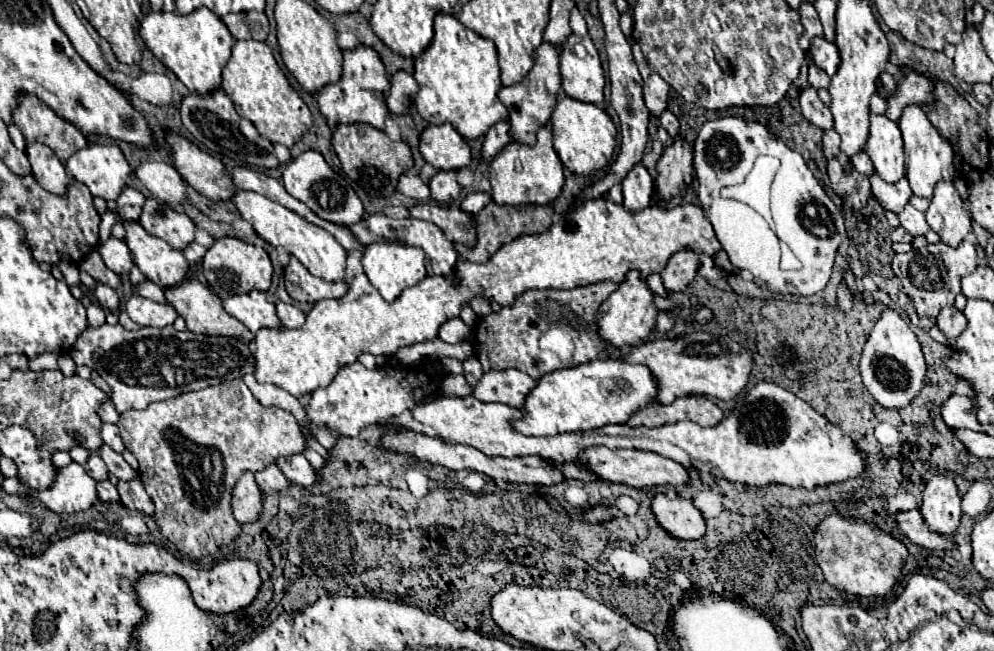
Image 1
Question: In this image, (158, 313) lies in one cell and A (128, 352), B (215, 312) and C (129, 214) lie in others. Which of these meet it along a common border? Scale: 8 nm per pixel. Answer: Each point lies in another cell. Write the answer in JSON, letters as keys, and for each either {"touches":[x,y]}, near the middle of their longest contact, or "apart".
{"A":{"touches":[156,327]},"B":{"touches":[173,308]},"C":"apart"}

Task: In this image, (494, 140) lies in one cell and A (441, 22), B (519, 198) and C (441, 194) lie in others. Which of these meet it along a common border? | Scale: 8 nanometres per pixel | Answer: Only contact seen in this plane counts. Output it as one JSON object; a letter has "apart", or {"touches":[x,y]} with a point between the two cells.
{"A":{"touches":[495,124]},"B":{"touches":[499,151]},"C":"apart"}

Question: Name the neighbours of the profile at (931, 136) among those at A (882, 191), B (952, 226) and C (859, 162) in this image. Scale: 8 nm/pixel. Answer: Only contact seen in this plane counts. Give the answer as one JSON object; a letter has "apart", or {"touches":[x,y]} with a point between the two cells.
{"A":{"touches":[909,185]},"B":{"touches":[939,183]},"C":"apart"}

